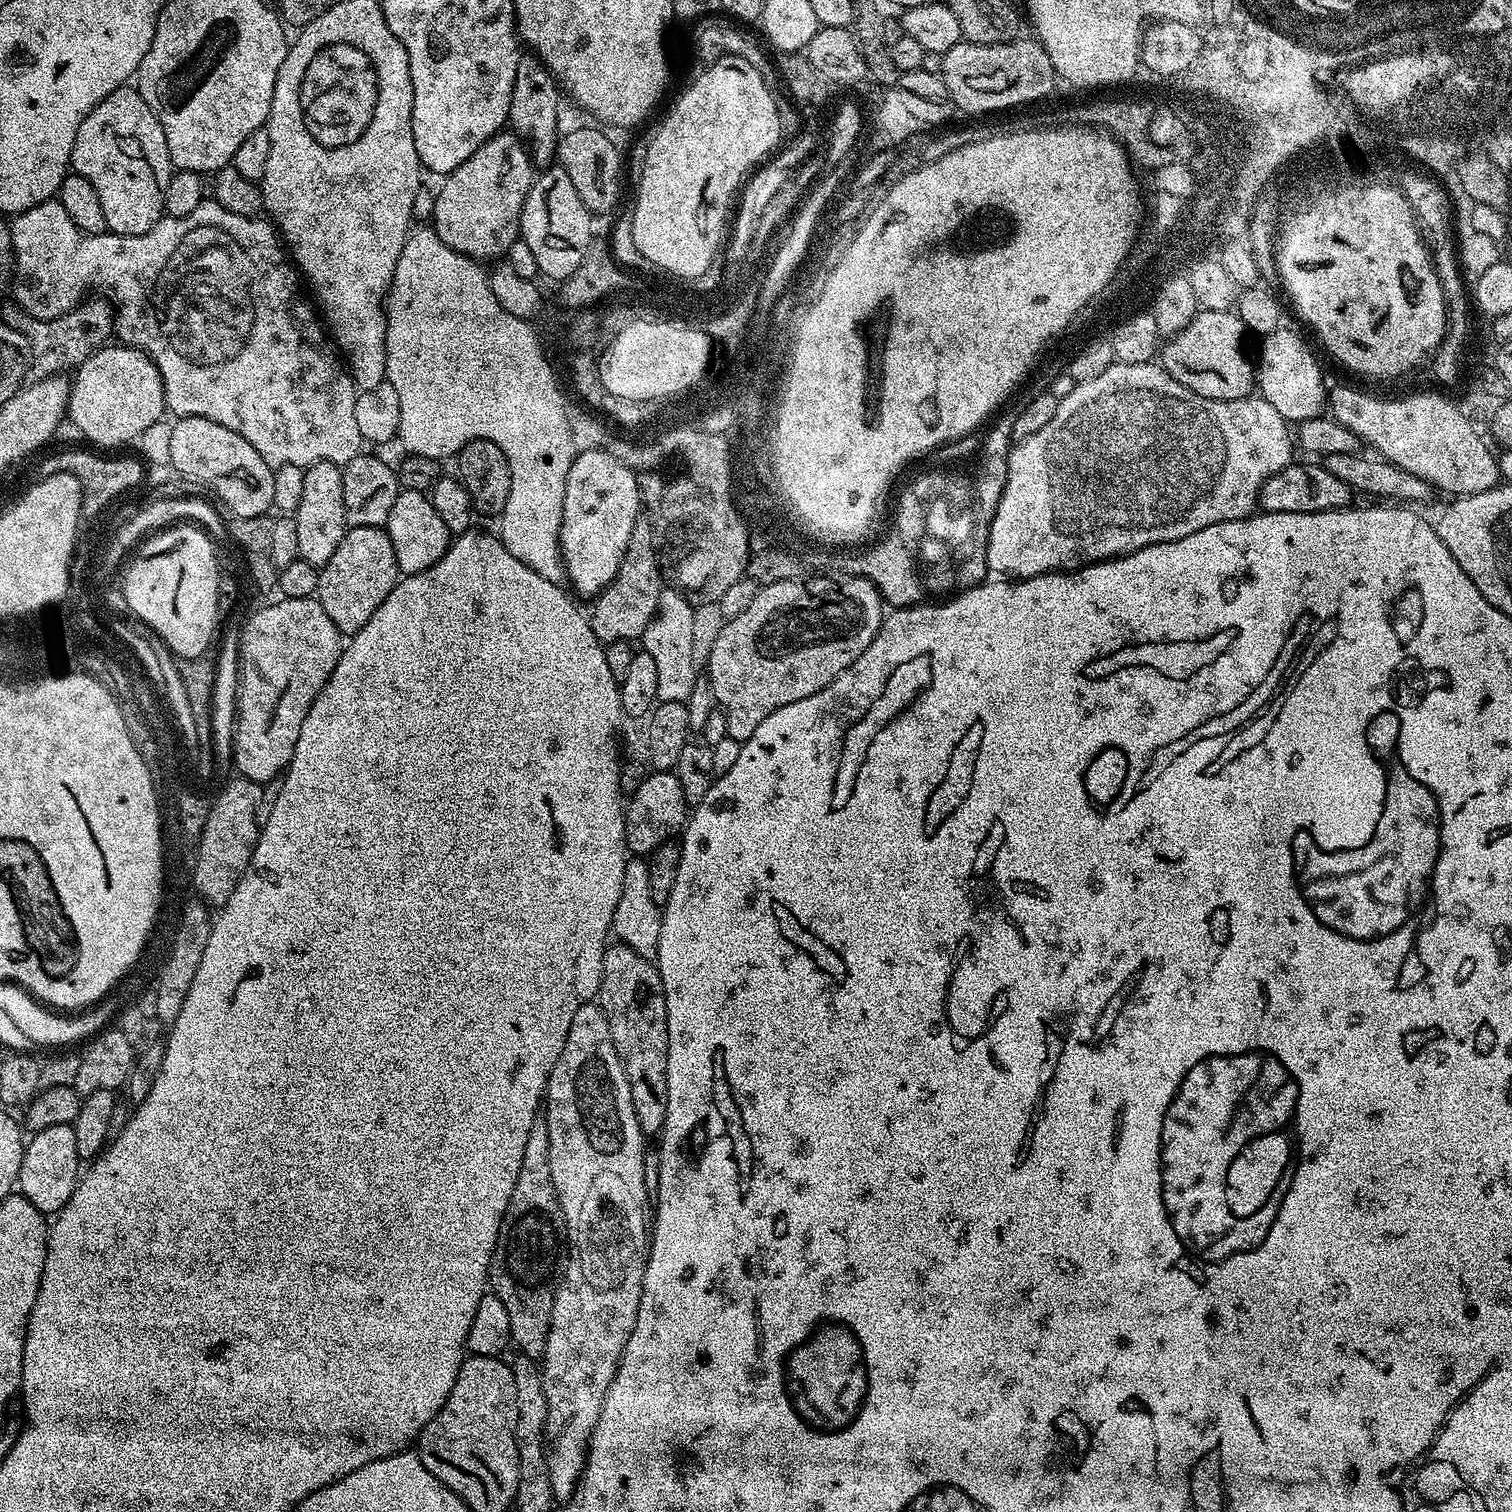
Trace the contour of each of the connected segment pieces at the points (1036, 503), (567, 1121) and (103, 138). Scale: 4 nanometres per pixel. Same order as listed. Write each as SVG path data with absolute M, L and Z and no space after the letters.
M1113 362L1109 368L1102 370L1102 374L1098 374L1098 378L1079 381L1076 388L1074 388L1066 398L1059 400L1059 402L1058 411L1054 413L1054 418L1050 418L1050 423L1047 426L1042 426L1042 430L1038 430L1038 434L1030 434L1030 438L1019 441L1012 449L1012 453L1008 459L1008 481L1006 482L1006 490L1002 494L1002 502L998 502L998 510L994 514L994 522L988 527L989 573L1003 574L1008 578L1029 580L1031 576L1045 576L1048 572L1075 572L1077 568L1087 568L1089 564L1098 564L1102 560L1111 560L1117 556L1128 556L1130 553L1136 552L1146 546L1154 546L1162 542L1174 542L1178 538L1186 538L1186 534L1198 534L1198 530L1206 530L1206 526L1214 526L1223 520L1245 520L1247 516L1251 516L1257 511L1260 487L1264 485L1264 480L1274 474L1278 474L1278 470L1282 470L1287 464L1293 463L1294 460L1292 448L1288 445L1289 425L1282 418L1282 414L1278 414L1278 410L1274 410L1274 406L1270 406L1270 402L1266 402L1263 396L1253 394L1243 396L1237 400L1202 398L1198 394L1189 392L1188 389L1182 386L1182 382L1170 378L1170 374L1166 369L1156 362L1149 362L1147 364L1118 364Z
M599 1003L583 1004L574 1014L574 1022L570 1022L570 1034L566 1034L566 1046L562 1046L562 1054L548 1075L546 1089L546 1115L550 1130L550 1174L554 1178L554 1190L558 1194L560 1209L564 1215L566 1236L572 1239L572 1257L568 1260L568 1280L559 1281L556 1297L550 1313L550 1330L546 1338L542 1371L544 1389L546 1390L546 1426L544 1439L548 1453L548 1473L550 1474L550 1490L553 1501L568 1500L577 1495L580 1478L584 1474L584 1461L588 1459L588 1444L592 1441L592 1431L598 1422L598 1414L602 1414L602 1402L606 1398L606 1390L614 1378L620 1365L620 1356L624 1353L626 1342L634 1330L634 1322L638 1318L638 1306L642 1298L642 1278L646 1270L646 1262L650 1251L650 1203L647 1200L645 1183L643 1182L643 1156L646 1151L646 1137L640 1130L640 1123L634 1114L634 1106L630 1098L630 1086L616 1057L614 1042L610 1038L608 1019Z
M125 86L114 90L84 117L74 138L70 168L75 175L86 178L86 182L94 186L98 202L102 202L102 214L106 214L106 226L109 232L116 232L119 236L146 234L146 230L150 230L165 215L164 195L174 165L166 146L166 134L154 110L146 106L146 102L135 87Z

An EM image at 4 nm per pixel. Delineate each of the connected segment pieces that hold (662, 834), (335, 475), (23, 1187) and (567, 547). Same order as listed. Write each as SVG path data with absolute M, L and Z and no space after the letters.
M653 771L645 775L642 786L627 801L624 810L624 843L629 853L644 858L655 848L669 843L672 836L685 827L690 815L690 805L682 794L682 786L678 782L675 771Z
M318 462L304 469L302 478L302 502L294 514L298 526L298 550L300 559L310 562L317 570L330 562L338 542L342 542L349 527L346 522L346 506L342 502L342 468L330 462Z
M71 1124L52 1125L37 1131L32 1137L24 1145L18 1192L40 1212L55 1214L64 1209L66 1202L70 1202L76 1189L76 1181L82 1175L78 1142L74 1142L74 1130Z
M583 450L572 457L575 468L567 475L566 498L562 504L562 526L560 527L560 553L564 559L564 571L567 583L572 583L584 596L595 598L600 595L608 583L618 574L618 566L622 566L622 558L626 554L626 546L630 542L630 534L634 530L640 516L636 499L635 485L632 476L624 468L608 456L592 453L587 455Z

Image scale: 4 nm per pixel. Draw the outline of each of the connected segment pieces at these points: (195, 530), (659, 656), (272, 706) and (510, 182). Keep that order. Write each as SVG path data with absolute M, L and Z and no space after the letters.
M171 526L163 531L149 535L135 549L136 557L126 564L128 573L122 580L129 613L136 615L148 628L153 628L160 635L160 640L181 660L197 659L209 651L212 639L218 636L218 598L222 573L216 565L216 552L212 549L213 541L208 532L196 526Z
M665 587L658 598L656 613L650 626L646 626L642 637L642 648L654 658L658 669L657 701L691 701L692 691L696 688L696 612L694 604L683 592Z
M280 598L277 604L260 608L248 621L243 621L239 644L239 696L236 697L235 735L232 741L234 768L245 780L261 786L281 775L292 761L302 722L314 706L314 698L326 686L342 651L342 634L322 610L320 601L306 598Z
M501 130L492 136L486 143L478 148L474 154L462 162L462 166L458 166L454 171L447 173L443 177L444 185L440 189L435 189L434 195L434 210L432 211L432 219L430 221L431 231L438 234L438 238L442 238L442 242L446 242L446 246L450 246L450 250L454 250L458 254L468 256L477 262L485 262L484 260L492 260L491 262L499 261L501 258L507 257L510 246L514 246L514 242L520 239L520 219L522 218L522 210L524 209L524 199L528 197L528 192L532 188L534 179L534 161L524 143L515 132L511 130Z

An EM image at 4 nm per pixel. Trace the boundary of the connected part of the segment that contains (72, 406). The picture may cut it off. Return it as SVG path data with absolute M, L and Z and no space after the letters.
M127 346L99 348L75 369L68 389L67 419L92 444L116 450L119 444L139 441L146 426L165 419L164 387L158 368L145 352Z

